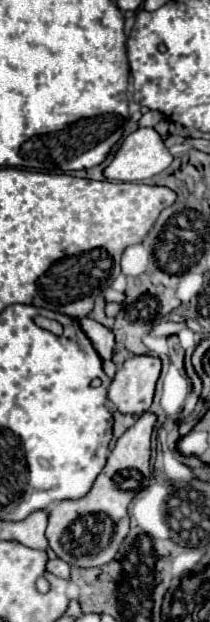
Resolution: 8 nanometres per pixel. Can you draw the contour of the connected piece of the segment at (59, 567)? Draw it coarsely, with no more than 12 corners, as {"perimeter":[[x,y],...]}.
{"perimeter":[[60,558],[50,560],[46,568],[58,578],[70,578],[70,566]]}

